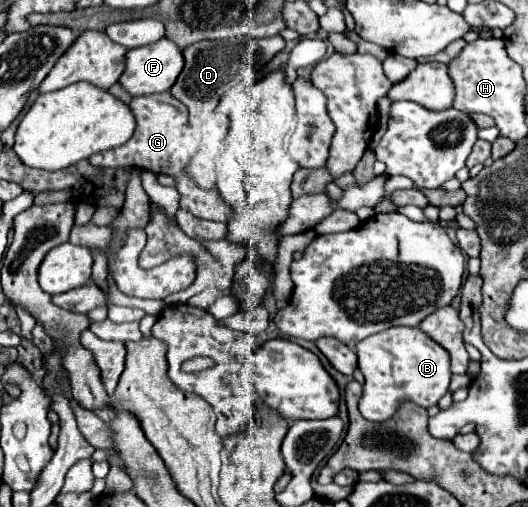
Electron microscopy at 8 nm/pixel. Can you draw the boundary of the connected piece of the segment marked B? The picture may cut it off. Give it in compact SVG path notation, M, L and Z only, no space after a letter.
M389 327L357 343L359 369L365 377L359 411L367 421L383 423L395 415L403 401L413 401L425 409L437 405L449 391L451 357L449 353L425 335L419 327Z

